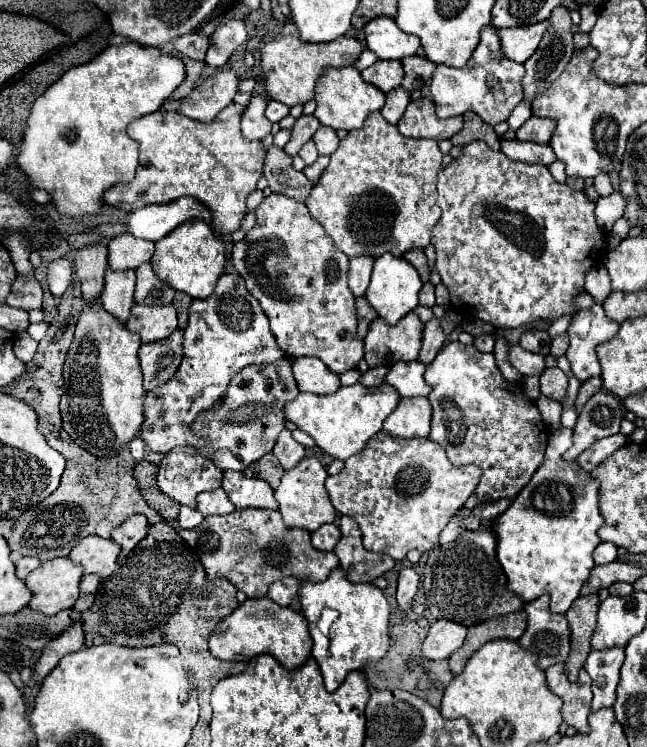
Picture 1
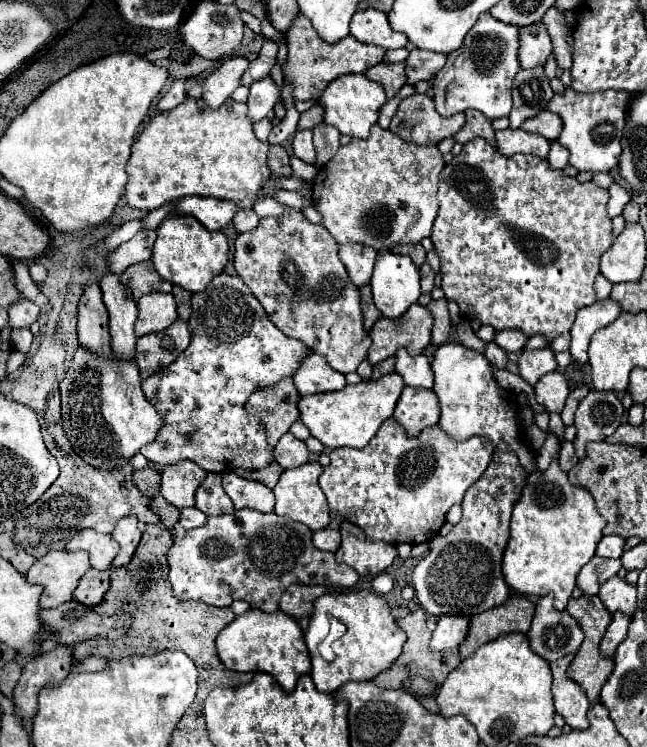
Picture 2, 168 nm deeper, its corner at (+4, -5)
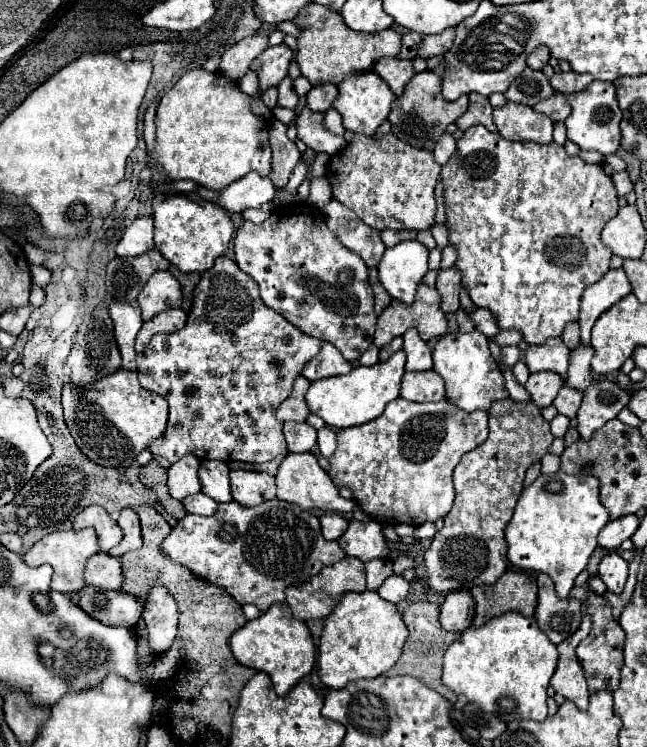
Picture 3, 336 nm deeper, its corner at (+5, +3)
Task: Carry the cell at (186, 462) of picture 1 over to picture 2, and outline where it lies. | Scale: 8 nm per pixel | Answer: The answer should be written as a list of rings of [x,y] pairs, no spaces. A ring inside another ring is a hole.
[[[181,460],[173,466],[167,466],[161,476],[163,498],[177,508],[185,508],[195,506],[195,490],[199,488],[207,472],[195,466],[191,460]]]

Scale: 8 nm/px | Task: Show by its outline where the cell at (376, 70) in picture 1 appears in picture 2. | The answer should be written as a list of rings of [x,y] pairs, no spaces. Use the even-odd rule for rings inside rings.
[[[381,62],[373,68],[369,68],[365,72],[365,76],[373,82],[379,82],[385,92],[387,92],[387,98],[395,98],[397,92],[403,88],[403,84],[407,84],[407,78],[405,78],[405,62],[399,62],[399,64],[387,64],[387,62]]]

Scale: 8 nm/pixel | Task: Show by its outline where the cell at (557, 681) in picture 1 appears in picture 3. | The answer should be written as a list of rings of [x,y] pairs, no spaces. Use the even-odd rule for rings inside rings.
[[[586,612],[582,614],[582,624],[578,628],[578,632],[574,632],[574,636],[566,638],[562,644],[558,644],[558,666],[556,672],[550,680],[550,686],[554,688],[554,692],[558,696],[562,696],[564,700],[574,702],[580,710],[588,708],[588,690],[586,690],[586,680],[584,680],[584,672],[578,664],[576,658],[576,646],[588,636],[590,632],[590,618],[586,616]]]

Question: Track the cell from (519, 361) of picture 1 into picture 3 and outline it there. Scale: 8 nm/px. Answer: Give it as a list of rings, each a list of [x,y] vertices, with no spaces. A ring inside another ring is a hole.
[[[548,338],[544,344],[530,344],[526,350],[526,366],[530,372],[556,372],[566,378],[570,350],[562,344],[560,338]]]

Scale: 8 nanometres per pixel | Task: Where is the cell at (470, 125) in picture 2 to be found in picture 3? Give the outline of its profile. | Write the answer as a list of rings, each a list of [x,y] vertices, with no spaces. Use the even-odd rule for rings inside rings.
[[[470,94],[470,104],[468,104],[468,110],[464,116],[460,116],[456,120],[456,126],[466,132],[468,128],[476,126],[476,124],[482,124],[486,126],[490,132],[496,132],[496,126],[492,122],[492,106],[488,102],[488,98],[484,96],[478,96],[478,94]]]

